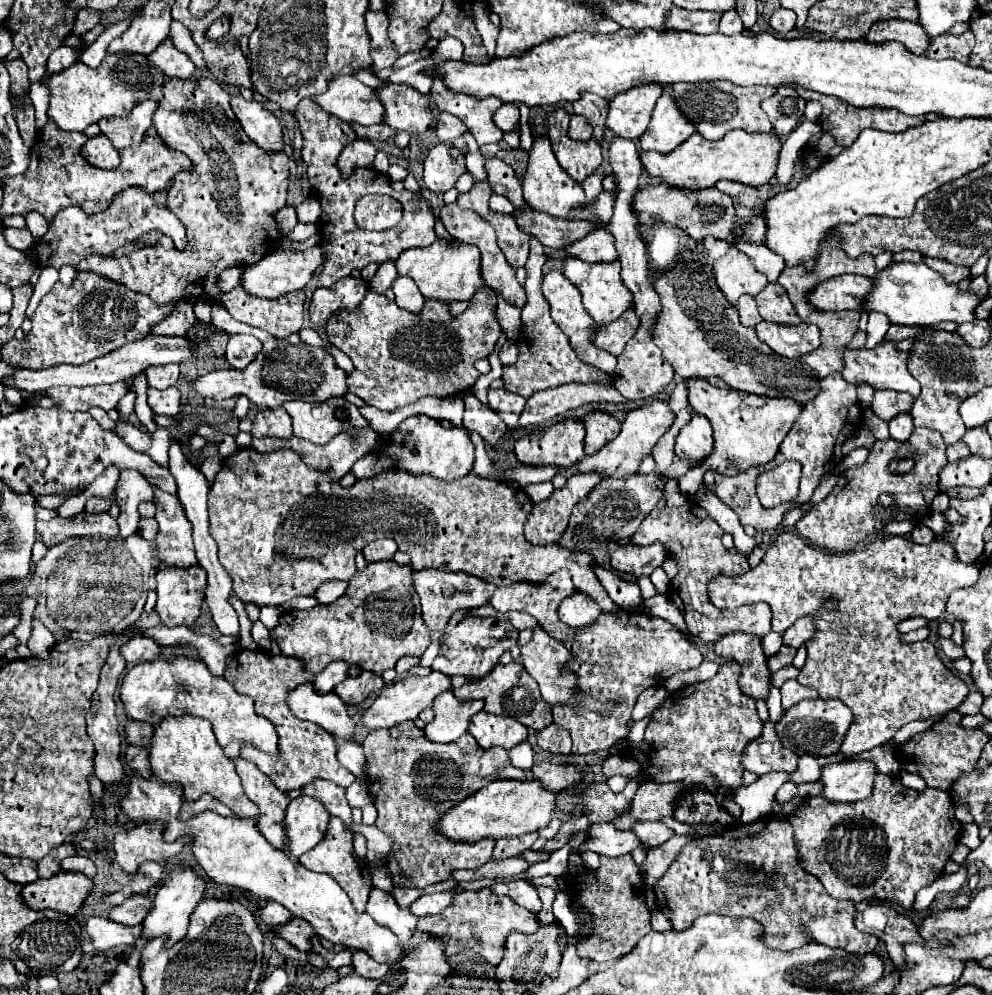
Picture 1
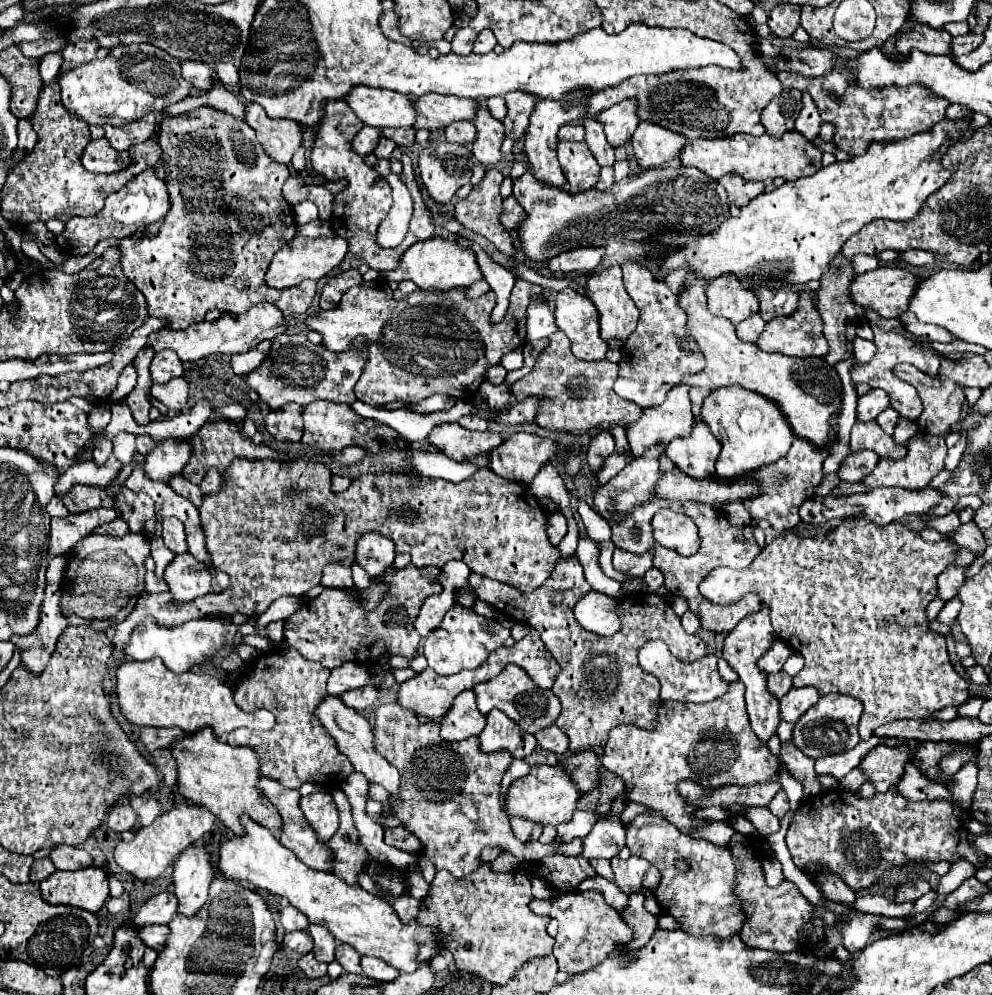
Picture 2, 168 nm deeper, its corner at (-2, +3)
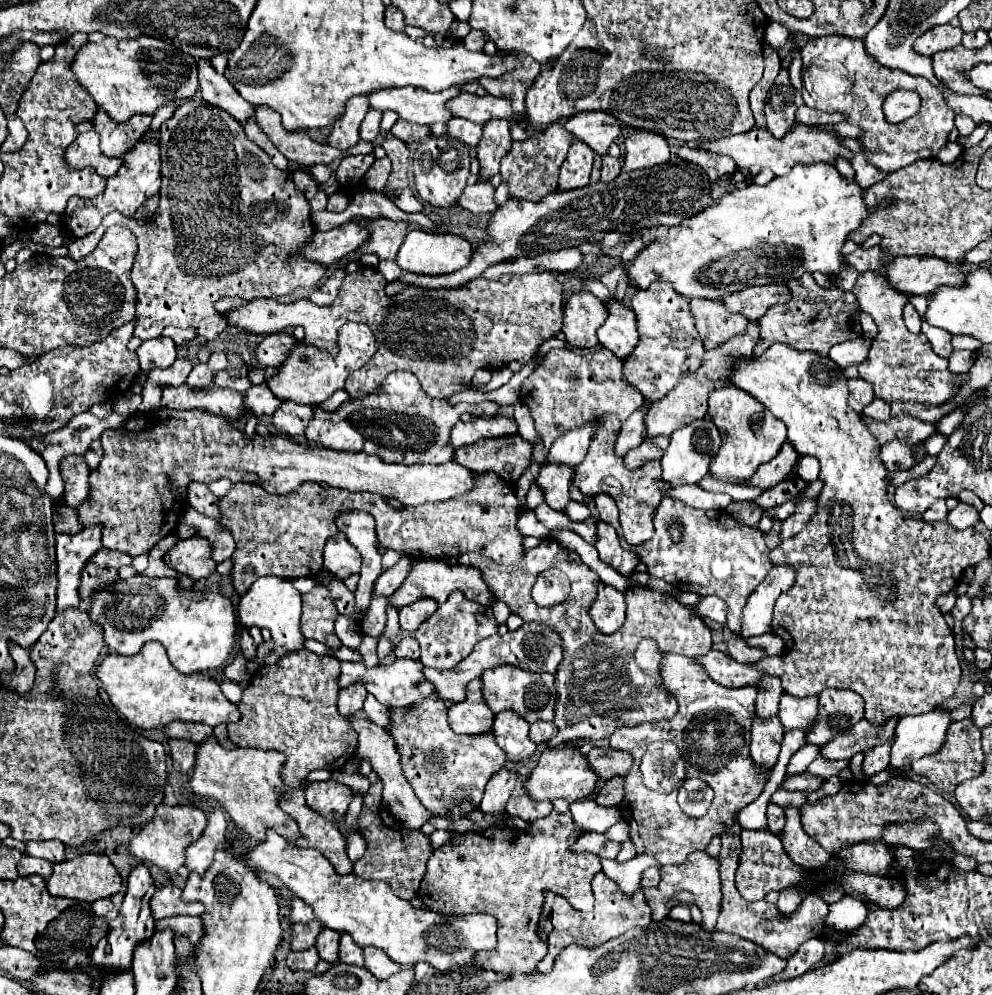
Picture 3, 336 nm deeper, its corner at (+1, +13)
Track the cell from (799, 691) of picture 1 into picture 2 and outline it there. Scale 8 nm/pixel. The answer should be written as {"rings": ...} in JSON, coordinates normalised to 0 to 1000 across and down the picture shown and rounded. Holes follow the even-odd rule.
{"rings":[[[796,691],[796,695],[786,704],[786,722],[792,726],[802,726],[815,712],[819,712],[827,704],[823,691]]]}

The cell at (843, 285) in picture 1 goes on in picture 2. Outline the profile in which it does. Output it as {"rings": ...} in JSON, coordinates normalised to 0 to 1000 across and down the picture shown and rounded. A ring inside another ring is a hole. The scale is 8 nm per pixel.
{"rings":[[[887,267],[865,277],[857,287],[857,295],[867,308],[879,310],[891,320],[901,320],[913,314],[913,306],[917,297],[921,297],[921,285],[925,281],[927,277],[917,271]]]}

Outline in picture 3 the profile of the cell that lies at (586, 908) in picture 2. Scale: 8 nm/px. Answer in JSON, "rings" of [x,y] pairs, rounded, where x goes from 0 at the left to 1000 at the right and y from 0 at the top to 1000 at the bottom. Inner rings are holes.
{"rings":[[[608,876],[600,878],[598,882],[598,898],[600,898],[600,913],[598,917],[584,917],[580,915],[568,901],[559,903],[557,909],[557,917],[555,917],[555,927],[557,927],[557,937],[553,939],[551,947],[553,947],[553,957],[551,961],[543,967],[541,975],[543,977],[553,977],[555,971],[559,969],[559,963],[566,959],[566,955],[574,949],[586,949],[586,951],[606,951],[612,945],[630,939],[634,933],[640,931],[654,931],[656,929],[656,913],[648,901],[648,894],[640,896],[638,901],[632,901],[624,894],[624,890],[620,890],[620,886],[616,886]]]}

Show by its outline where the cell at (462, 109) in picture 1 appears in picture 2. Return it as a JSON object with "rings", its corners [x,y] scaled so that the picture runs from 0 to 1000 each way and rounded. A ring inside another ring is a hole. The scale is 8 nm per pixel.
{"rings":[[[482,101],[482,105],[484,105],[484,109],[482,109],[480,121],[478,121],[478,127],[482,129],[482,139],[476,147],[476,155],[484,165],[496,167],[506,161],[504,147],[508,141],[508,127],[506,127],[506,123],[500,123],[494,117],[488,101]]]}

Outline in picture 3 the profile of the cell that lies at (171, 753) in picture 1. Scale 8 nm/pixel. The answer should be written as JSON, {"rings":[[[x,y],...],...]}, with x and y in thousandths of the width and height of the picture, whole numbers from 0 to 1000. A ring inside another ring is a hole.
{"rings":[[[209,740],[199,748],[197,772],[193,778],[193,792],[199,800],[217,804],[239,828],[241,834],[249,836],[259,846],[267,842],[267,834],[275,832],[289,844],[301,840],[299,826],[281,812],[281,802],[287,798],[287,790],[281,782],[285,770],[285,758],[279,754],[261,754],[261,752],[225,752],[219,742]]]}

